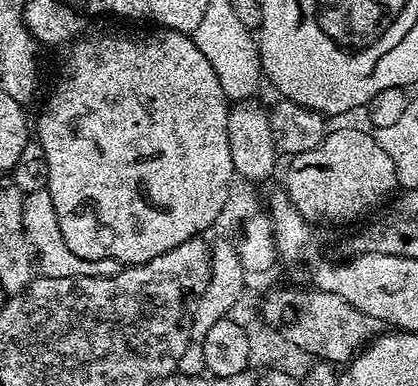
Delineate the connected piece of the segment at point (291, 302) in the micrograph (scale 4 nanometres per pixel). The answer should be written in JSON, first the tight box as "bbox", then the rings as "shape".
{"bbox":[262,287,384,363],"shape":[[[313,287],[307,288],[307,293],[302,289],[280,288],[270,289],[262,298],[263,320],[318,361],[349,363],[384,332],[384,324],[380,319],[366,315],[364,311],[356,311],[356,307],[352,307],[352,303],[344,303],[340,295],[321,293]]]}

